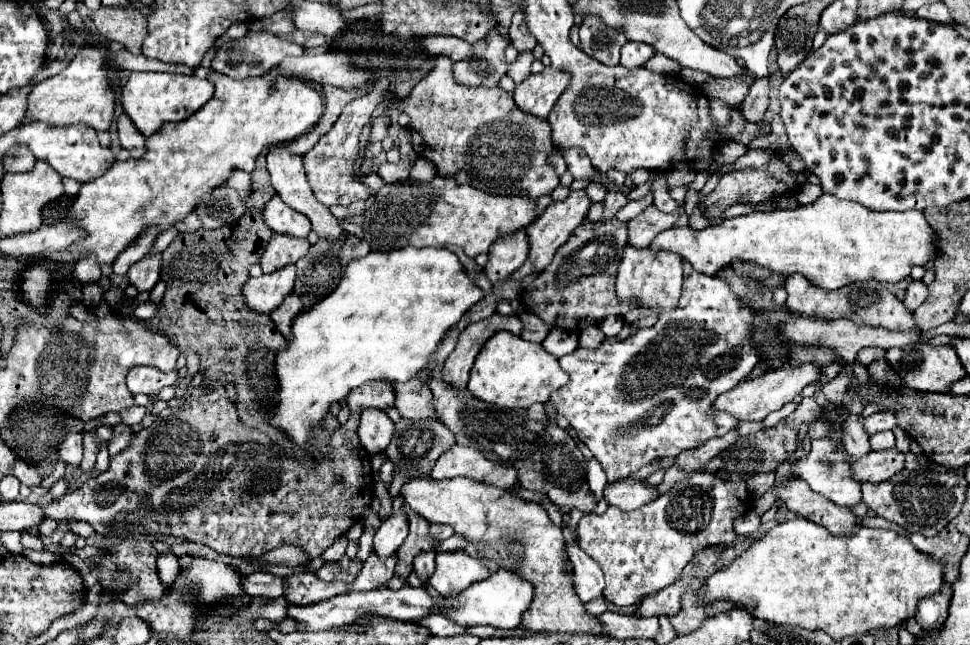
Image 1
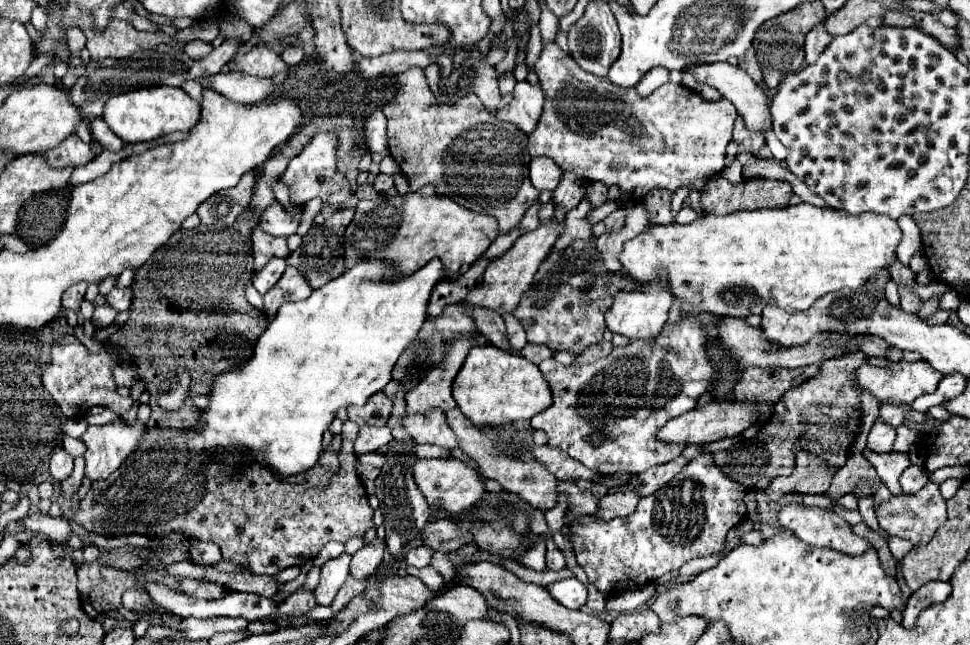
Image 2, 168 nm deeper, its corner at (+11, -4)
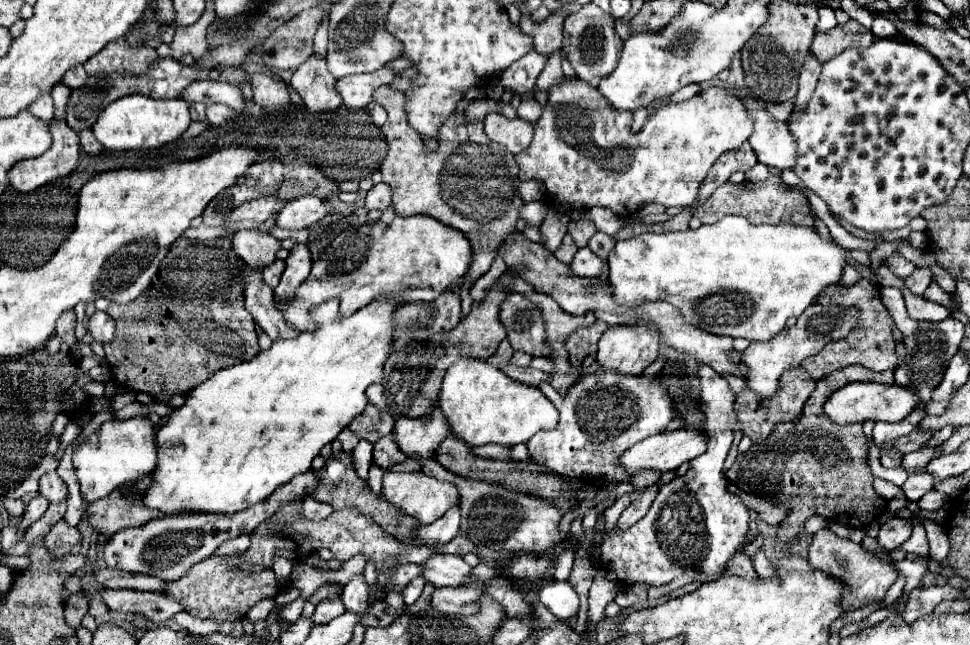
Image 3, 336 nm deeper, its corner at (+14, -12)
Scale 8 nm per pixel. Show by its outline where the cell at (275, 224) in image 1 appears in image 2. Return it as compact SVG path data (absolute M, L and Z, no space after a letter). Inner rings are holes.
M273 202L261 216L259 226L273 236L291 236L297 232L299 222L293 214L289 214L279 202Z

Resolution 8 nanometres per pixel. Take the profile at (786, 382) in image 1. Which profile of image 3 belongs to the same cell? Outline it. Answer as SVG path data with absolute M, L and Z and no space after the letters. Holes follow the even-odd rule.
M680 428L674 432L654 434L624 452L620 462L628 472L636 472L640 468L650 470L676 470L682 462L688 462L706 452L708 436L696 428Z

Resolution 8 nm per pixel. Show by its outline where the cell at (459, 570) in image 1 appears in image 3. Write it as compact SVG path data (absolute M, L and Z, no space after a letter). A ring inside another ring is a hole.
M416 578L416 580L412 580L412 582L404 588L404 602L406 602L406 606L412 606L412 604L420 598L424 584L426 584L424 578Z

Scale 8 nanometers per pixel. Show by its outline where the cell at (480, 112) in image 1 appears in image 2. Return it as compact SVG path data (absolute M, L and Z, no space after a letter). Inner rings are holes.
M411 68L393 78L397 86L395 98L383 106L387 116L387 144L393 160L399 164L399 172L409 180L409 188L415 192L425 184L435 186L435 194L443 194L467 210L475 210L479 214L489 214L499 222L499 234L507 234L513 230L525 210L537 202L539 190L529 180L529 162L527 156L527 134L515 124L501 122L493 114L485 110L475 94L469 94L451 104L439 104L435 94L431 92L423 68Z

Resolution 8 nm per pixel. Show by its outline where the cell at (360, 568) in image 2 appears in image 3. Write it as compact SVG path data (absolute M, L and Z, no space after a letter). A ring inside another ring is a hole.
M358 574L348 584L344 584L342 600L346 610L360 612L360 608L364 608L364 604L368 602L368 584L364 580L364 574Z

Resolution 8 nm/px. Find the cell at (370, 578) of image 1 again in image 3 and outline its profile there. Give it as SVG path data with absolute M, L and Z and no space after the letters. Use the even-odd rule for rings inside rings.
M340 596L326 598L314 610L314 624L326 624L328 620L334 620L338 614L344 614L344 612L346 612L346 608L344 608Z

